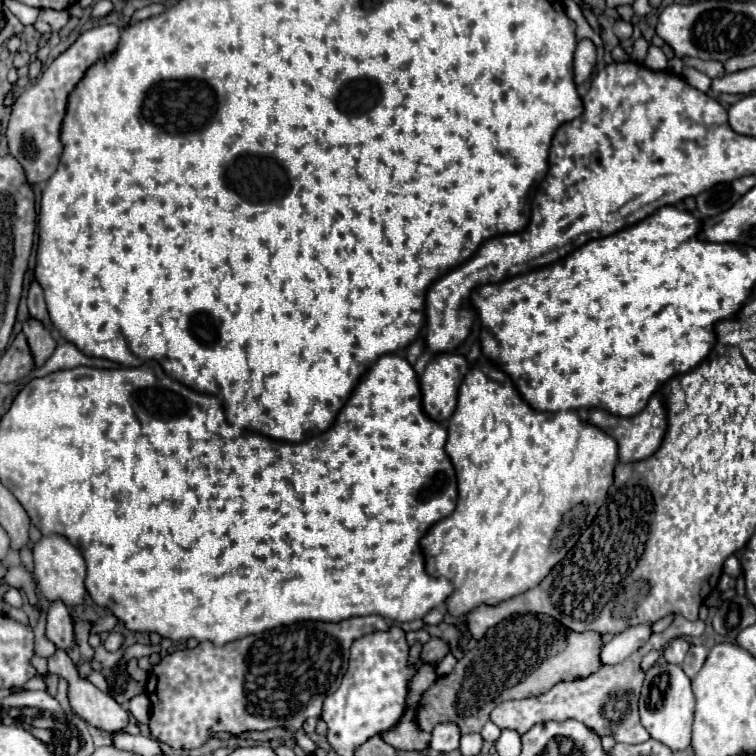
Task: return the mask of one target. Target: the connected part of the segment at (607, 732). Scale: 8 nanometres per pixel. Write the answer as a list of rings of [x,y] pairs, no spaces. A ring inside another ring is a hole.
[[[676,614],[672,624],[660,632],[652,634],[650,640],[632,652],[624,662],[616,666],[602,666],[598,672],[592,676],[586,676],[584,680],[570,680],[570,682],[560,682],[554,688],[550,688],[546,694],[534,696],[534,698],[524,698],[524,700],[510,700],[500,706],[496,706],[490,714],[490,720],[500,728],[512,728],[520,734],[528,732],[534,724],[546,722],[546,720],[578,720],[590,730],[594,730],[598,736],[612,736],[616,742],[624,744],[640,744],[650,738],[646,728],[640,722],[638,714],[638,696],[644,680],[644,672],[640,668],[640,660],[650,652],[650,650],[664,650],[664,646],[678,638],[678,636],[700,636],[704,632],[704,622],[702,620],[686,620],[684,616]]]

